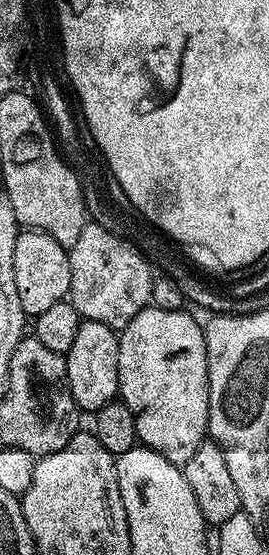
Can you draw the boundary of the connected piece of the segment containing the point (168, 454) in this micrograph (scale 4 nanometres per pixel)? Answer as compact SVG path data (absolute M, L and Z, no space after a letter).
M153 304L140 311L136 316L118 334L118 392L120 401L128 404L132 416L136 420L136 432L138 433L138 442L146 446L149 450L160 452L169 462L174 462L177 466L185 467L188 460L200 448L202 442L207 441L208 427L210 425L210 385L208 384L208 360L202 358L202 344L206 341L204 326L201 321L197 322L192 315L186 314L185 309L165 310Z

